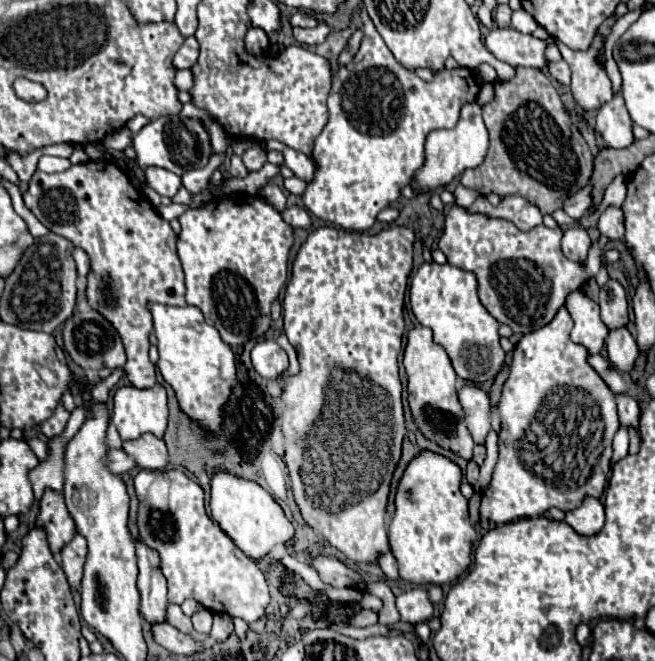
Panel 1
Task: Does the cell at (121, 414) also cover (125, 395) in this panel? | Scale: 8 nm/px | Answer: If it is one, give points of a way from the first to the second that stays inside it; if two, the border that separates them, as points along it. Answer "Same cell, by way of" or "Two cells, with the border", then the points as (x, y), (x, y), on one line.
Same cell, by way of (123, 405)

